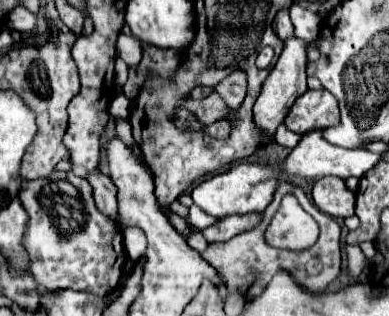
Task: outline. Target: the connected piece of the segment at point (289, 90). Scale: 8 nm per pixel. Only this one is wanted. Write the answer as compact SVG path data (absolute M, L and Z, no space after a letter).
M291 37L285 41L285 49L279 57L279 61L275 63L273 71L269 73L269 77L263 83L261 95L257 97L257 103L253 105L253 121L257 123L257 127L261 127L261 131L265 131L265 135L273 137L277 127L283 123L283 119L287 117L291 105L295 103L295 99L299 95L303 95L307 91L307 75L305 75L305 63L307 63L307 53L305 53L305 41Z

